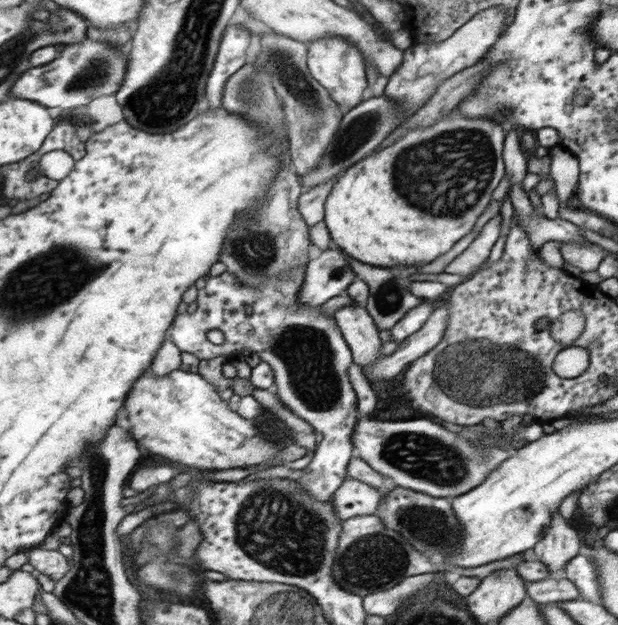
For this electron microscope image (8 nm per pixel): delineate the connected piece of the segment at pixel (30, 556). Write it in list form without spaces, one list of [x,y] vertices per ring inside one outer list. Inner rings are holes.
[[[41,547],[29,549],[25,552],[27,563],[31,563],[37,572],[53,577],[57,582],[71,569],[71,559],[63,555],[59,549],[45,550]]]

